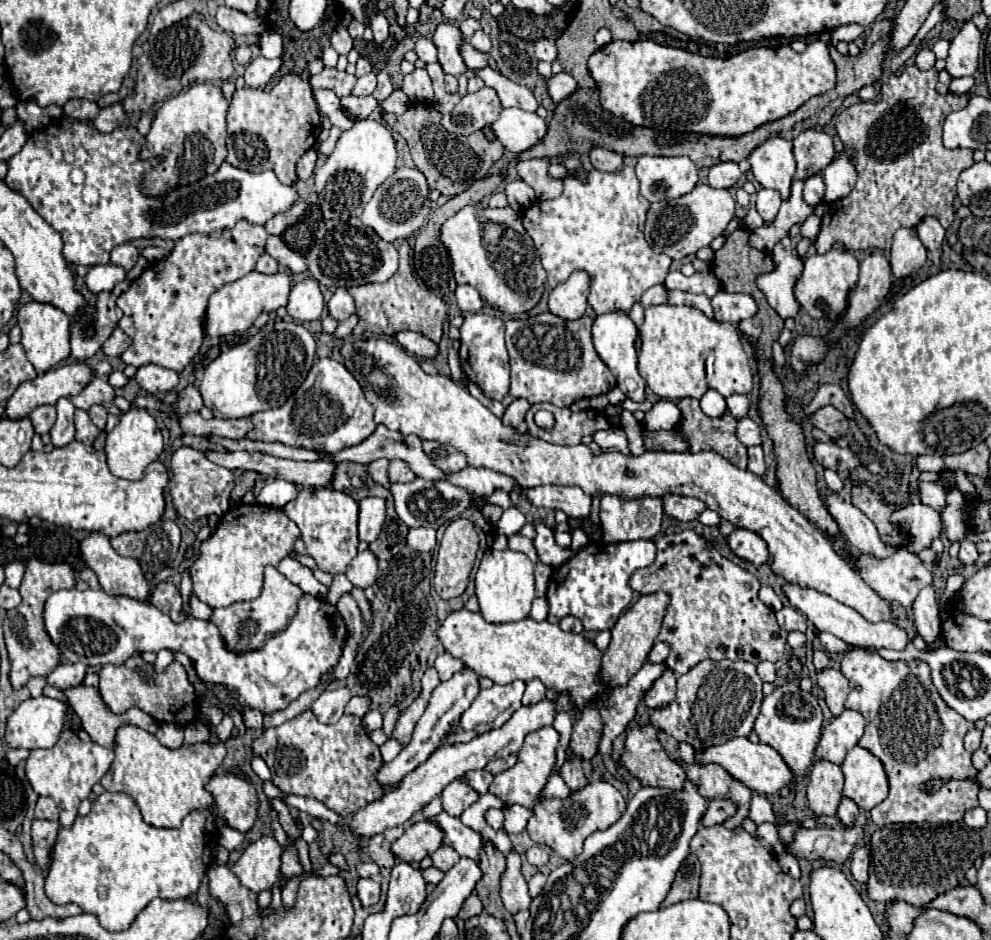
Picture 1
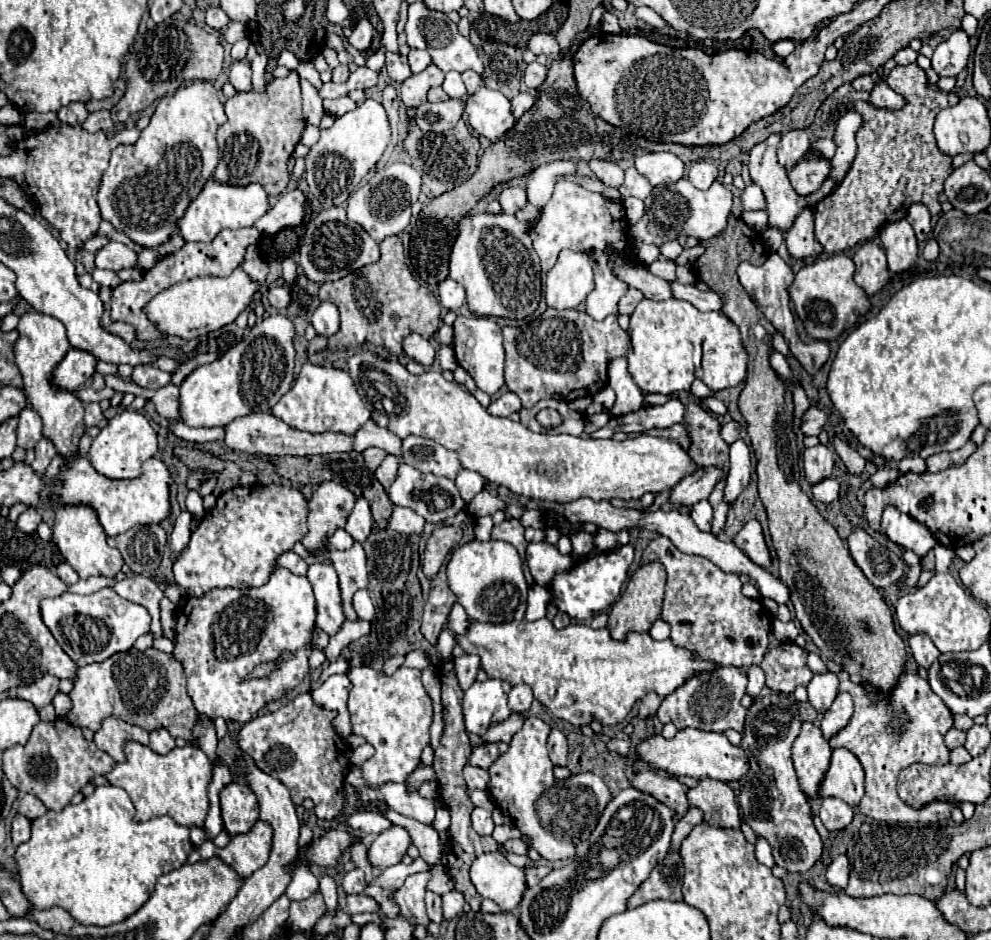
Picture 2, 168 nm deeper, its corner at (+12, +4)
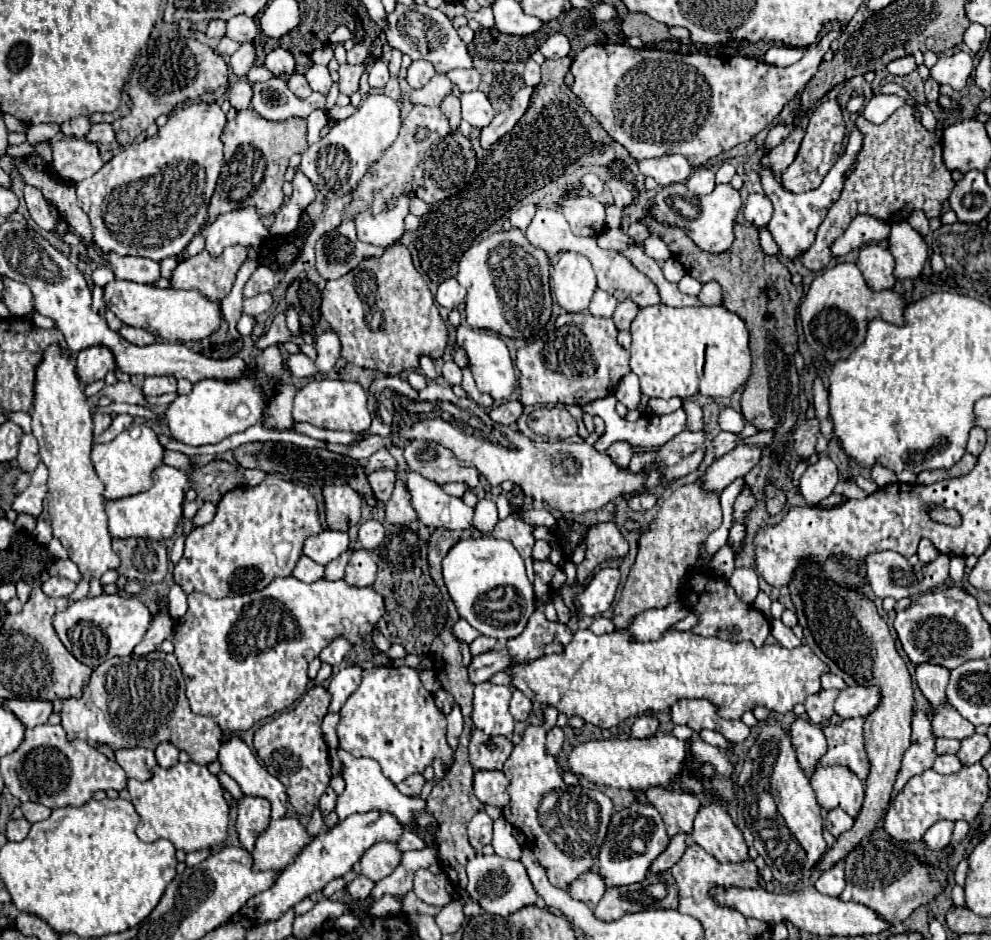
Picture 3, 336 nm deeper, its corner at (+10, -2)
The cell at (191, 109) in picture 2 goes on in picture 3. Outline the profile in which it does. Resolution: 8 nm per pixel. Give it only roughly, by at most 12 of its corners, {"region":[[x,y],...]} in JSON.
{"region":[[176,108],[78,182],[94,244],[184,252],[222,170],[226,114]]}

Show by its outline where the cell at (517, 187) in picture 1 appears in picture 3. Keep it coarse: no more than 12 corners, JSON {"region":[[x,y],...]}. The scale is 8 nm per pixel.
{"region":[[534,204],[510,210],[510,224],[526,230],[534,218]]}

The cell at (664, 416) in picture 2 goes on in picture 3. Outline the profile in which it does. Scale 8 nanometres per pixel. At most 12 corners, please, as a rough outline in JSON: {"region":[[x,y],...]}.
{"region":[[610,396],[582,408],[606,422],[598,452],[618,440],[656,450],[686,430],[682,408],[646,412],[636,422],[616,414]]}

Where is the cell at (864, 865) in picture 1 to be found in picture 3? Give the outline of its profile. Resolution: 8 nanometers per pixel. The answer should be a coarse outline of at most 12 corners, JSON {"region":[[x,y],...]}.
{"region":[[842,866],[824,870],[814,884],[818,892],[840,896],[846,880]]}

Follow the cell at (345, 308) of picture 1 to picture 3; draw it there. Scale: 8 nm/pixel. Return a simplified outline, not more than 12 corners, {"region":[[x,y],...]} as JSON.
{"region":[[334,330],[316,336],[316,366],[330,372],[340,356],[340,338]]}

